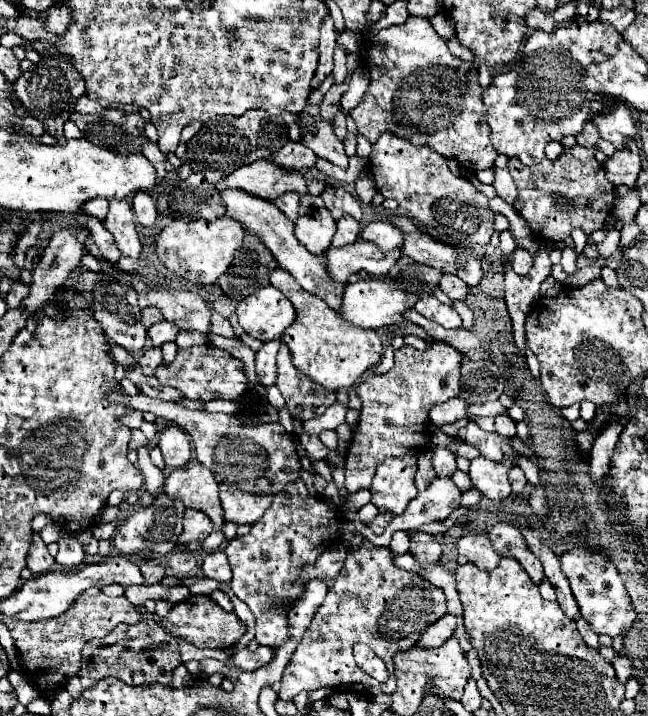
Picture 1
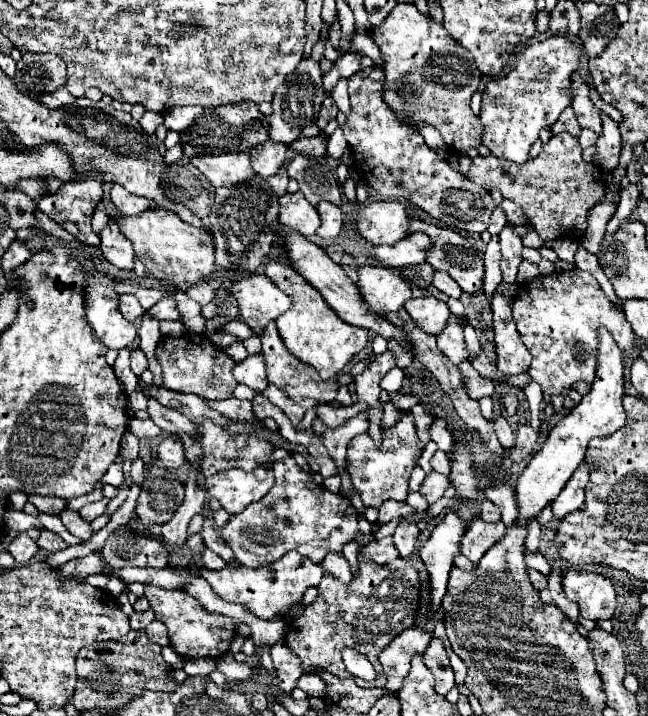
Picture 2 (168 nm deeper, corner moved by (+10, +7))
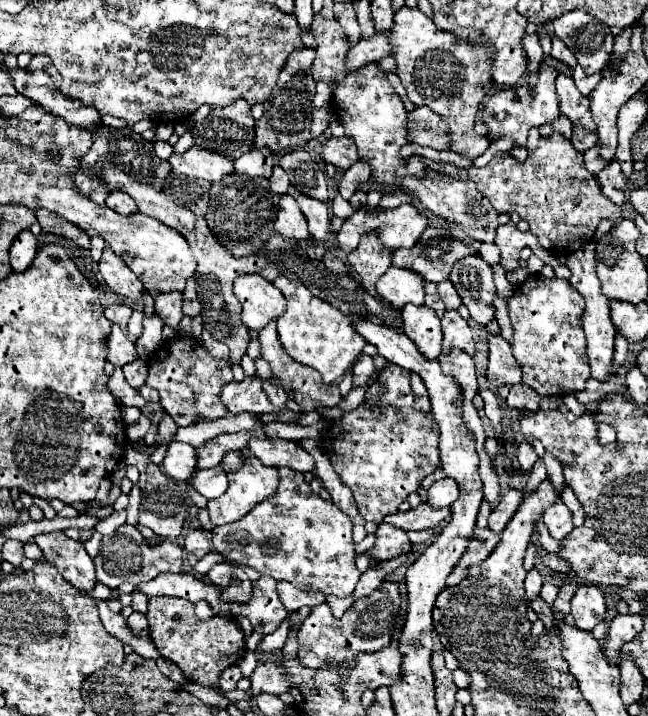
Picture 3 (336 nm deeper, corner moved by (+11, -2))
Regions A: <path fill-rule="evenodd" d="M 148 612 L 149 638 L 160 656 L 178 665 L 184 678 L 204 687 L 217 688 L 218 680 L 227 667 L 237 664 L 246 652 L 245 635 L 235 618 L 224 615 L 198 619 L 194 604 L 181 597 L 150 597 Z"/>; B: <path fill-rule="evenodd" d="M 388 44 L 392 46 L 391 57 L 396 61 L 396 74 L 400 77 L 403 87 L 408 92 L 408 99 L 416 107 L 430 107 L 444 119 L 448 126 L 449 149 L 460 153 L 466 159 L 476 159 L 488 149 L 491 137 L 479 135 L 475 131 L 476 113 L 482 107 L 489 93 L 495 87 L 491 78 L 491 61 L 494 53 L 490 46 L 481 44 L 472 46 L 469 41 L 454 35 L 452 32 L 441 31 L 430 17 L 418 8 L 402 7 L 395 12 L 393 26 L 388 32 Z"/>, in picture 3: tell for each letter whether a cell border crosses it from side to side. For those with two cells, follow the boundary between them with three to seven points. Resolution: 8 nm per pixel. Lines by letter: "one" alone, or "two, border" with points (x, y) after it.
A: one
B: one

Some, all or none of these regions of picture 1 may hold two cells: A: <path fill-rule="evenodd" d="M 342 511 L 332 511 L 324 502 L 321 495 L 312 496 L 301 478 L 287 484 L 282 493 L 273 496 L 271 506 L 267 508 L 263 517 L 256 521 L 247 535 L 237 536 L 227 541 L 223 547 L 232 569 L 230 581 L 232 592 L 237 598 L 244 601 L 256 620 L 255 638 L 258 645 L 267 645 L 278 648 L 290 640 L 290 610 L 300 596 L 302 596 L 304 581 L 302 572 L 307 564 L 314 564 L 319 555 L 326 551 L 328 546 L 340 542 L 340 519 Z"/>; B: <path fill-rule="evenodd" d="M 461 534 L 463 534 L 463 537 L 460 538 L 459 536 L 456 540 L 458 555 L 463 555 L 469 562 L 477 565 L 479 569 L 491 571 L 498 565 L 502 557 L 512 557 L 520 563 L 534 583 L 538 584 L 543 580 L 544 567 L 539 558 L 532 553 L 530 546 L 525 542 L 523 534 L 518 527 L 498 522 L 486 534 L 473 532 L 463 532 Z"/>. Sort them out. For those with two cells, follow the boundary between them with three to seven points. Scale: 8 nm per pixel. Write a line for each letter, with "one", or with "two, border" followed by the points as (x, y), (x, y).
A: one
B: two, border (486, 533), (491, 547), (501, 557)

